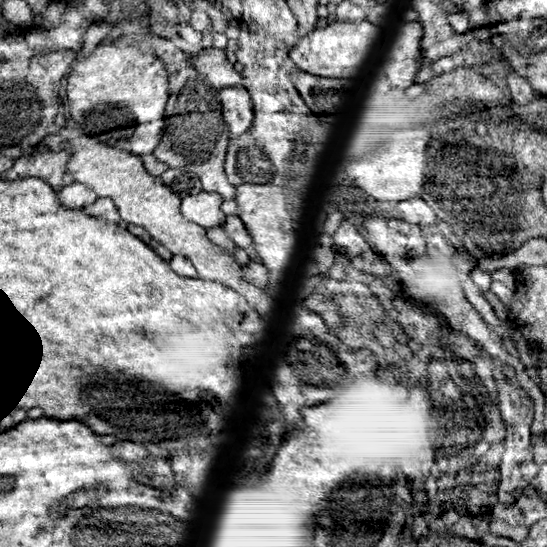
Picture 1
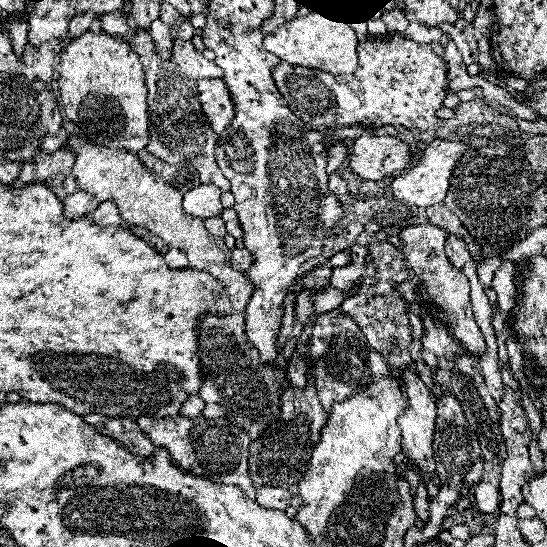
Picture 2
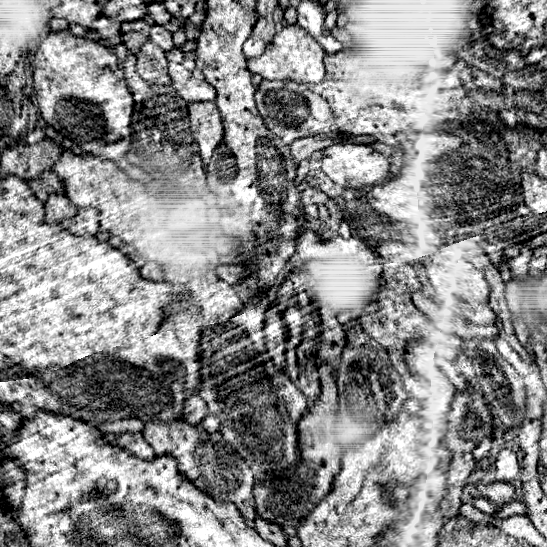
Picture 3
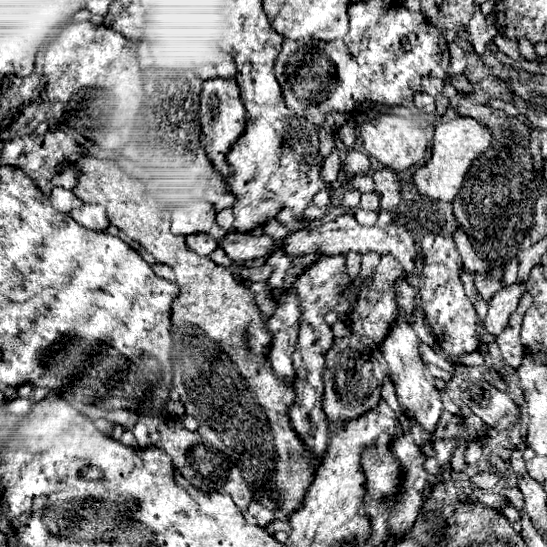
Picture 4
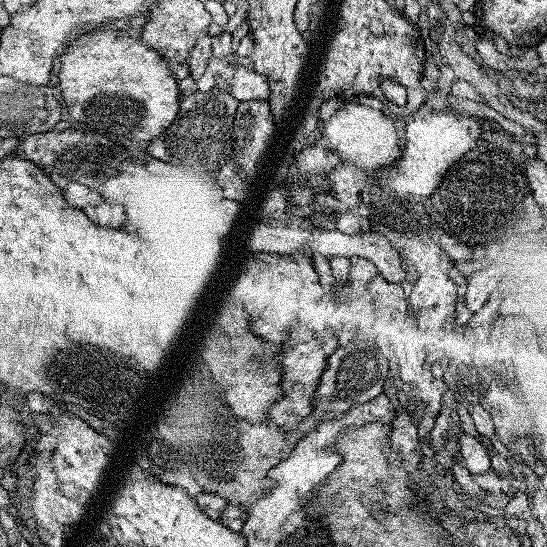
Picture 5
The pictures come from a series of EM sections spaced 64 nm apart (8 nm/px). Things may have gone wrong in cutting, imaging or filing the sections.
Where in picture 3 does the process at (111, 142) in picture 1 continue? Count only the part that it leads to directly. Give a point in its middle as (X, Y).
(80, 92)

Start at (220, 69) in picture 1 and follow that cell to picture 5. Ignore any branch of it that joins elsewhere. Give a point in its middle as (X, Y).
(248, 86)

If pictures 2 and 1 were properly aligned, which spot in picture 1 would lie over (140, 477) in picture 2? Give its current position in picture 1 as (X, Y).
(156, 505)

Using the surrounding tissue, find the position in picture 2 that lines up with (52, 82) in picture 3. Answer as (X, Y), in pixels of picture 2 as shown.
(76, 78)

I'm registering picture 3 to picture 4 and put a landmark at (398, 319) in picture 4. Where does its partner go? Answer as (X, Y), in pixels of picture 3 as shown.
(413, 318)

